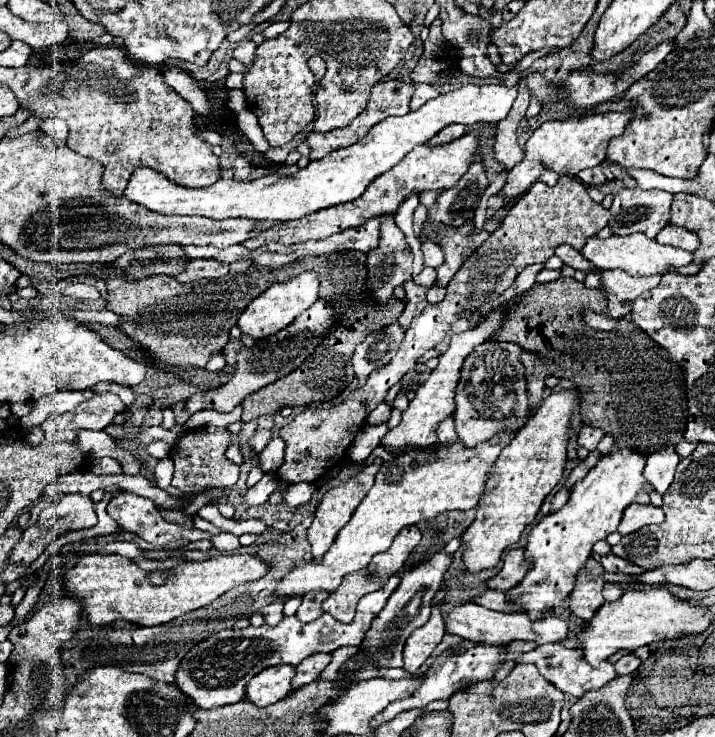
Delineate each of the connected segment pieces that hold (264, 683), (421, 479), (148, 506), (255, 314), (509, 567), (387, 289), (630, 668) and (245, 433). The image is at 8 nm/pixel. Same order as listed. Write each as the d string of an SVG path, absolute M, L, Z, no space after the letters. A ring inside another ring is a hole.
M287 664L271 666L247 684L247 700L251 700L255 706L271 706L279 700L283 700L291 690L291 678L295 676L295 668Z
M497 434L489 442L481 442L475 448L463 448L461 442L453 446L437 446L437 460L425 460L421 452L405 452L403 456L395 456L391 462L383 462L375 476L375 484L369 494L361 500L351 520L341 528L331 548L319 560L301 560L289 570L275 590L277 596L305 596L311 590L327 590L333 592L339 588L345 574L361 570L369 564L371 556L377 552L389 550L393 538L399 534L403 526L417 524L423 520L433 520L443 512L451 510L471 510L477 506L479 496L485 490L485 480L489 468L497 460L499 452L511 442L513 436Z
M117 492L109 504L107 504L107 514L127 532L137 534L145 542L153 542L155 546L163 548L173 540L201 540L201 538L211 538L211 534L201 532L201 530L185 530L177 524L165 522L153 500L141 498L131 492Z
M303 272L303 274L295 276L295 278L289 278L287 282L277 282L271 288L267 288L259 298L255 298L245 308L245 312L241 314L237 326L247 336L267 338L267 336L279 332L279 330L283 330L285 326L289 326L303 310L313 306L319 300L317 290L319 290L319 278L317 278L315 272Z
M513 548L513 550L507 552L507 558L503 562L503 570L499 574L495 574L493 578L487 580L487 588L493 588L493 590L509 590L517 582L521 582L521 578L525 576L527 570L529 570L529 566L525 564L523 548Z
M385 216L381 224L379 246L367 254L367 286L375 302L385 304L391 298L395 286L401 286L411 278L411 262L413 254L405 234L395 226L391 216Z
M633 652L625 654L621 660L617 660L617 662L615 662L617 676L623 676L623 674L631 674L631 672L635 672L635 670L639 668L639 664L641 664L641 660L639 660Z
M251 420L251 422L243 424L243 430L241 430L241 434L239 434L240 450L245 458L251 458L251 456L253 456L253 450L251 450L249 441L253 437L253 434L255 434L255 428L257 428L257 424Z

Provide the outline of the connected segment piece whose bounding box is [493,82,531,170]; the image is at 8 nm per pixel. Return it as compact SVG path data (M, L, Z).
M525 82L519 84L519 96L513 102L511 112L507 114L507 118L503 118L503 122L497 124L497 132L495 132L495 158L509 170L513 168L517 162L523 160L523 150L517 144L517 126L525 116L525 110L529 106L529 92Z

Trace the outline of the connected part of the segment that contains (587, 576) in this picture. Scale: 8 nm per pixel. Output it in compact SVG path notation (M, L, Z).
M589 558L587 564L579 570L577 574L577 582L575 588L569 596L569 608L573 614L577 614L581 620L591 620L591 616L595 614L595 610L605 602L603 600L603 566Z

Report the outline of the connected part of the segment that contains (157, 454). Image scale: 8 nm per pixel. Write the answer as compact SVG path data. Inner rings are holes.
M157 440L157 442L151 442L151 444L147 446L147 450L149 450L149 454L151 454L153 458L165 458L165 456L169 454L171 446L169 446L167 442L161 442L161 440Z

